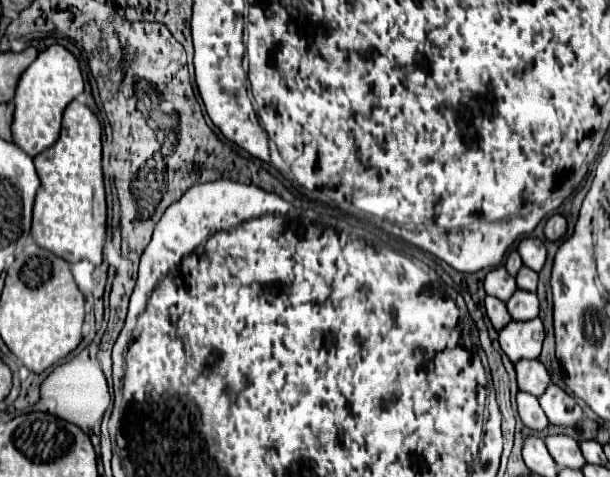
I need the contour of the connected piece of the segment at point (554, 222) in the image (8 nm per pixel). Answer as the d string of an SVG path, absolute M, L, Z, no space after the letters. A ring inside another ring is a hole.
M554 214L546 220L544 236L546 240L560 240L566 234L566 220L560 214Z

